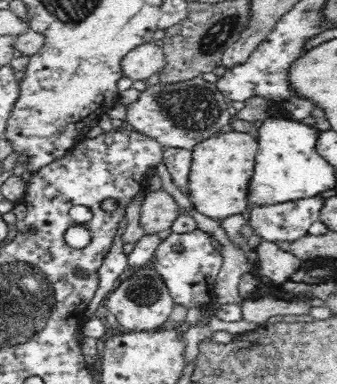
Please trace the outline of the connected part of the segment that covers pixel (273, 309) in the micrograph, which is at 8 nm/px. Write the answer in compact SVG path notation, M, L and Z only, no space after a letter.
M270 297L249 299L243 304L243 316L249 324L263 325L271 316L309 316L313 310L309 303L274 300Z

